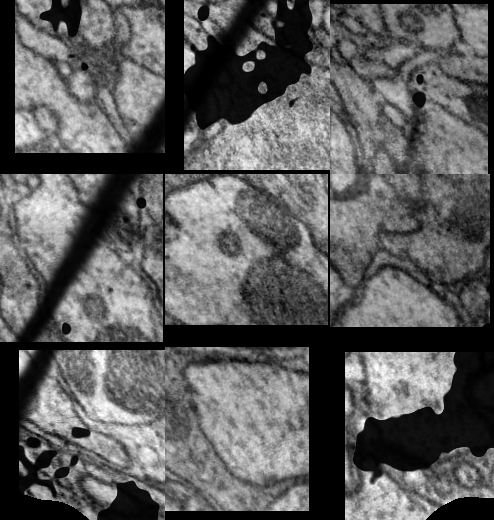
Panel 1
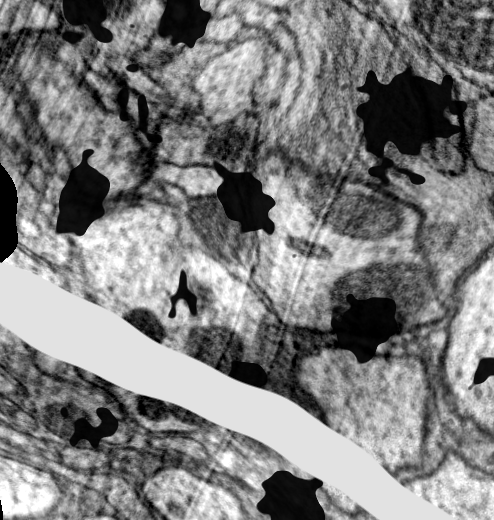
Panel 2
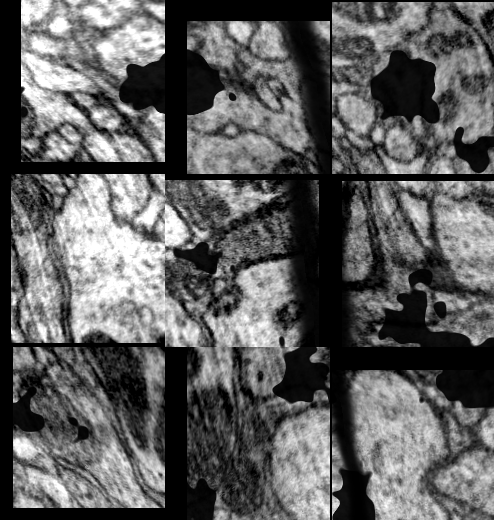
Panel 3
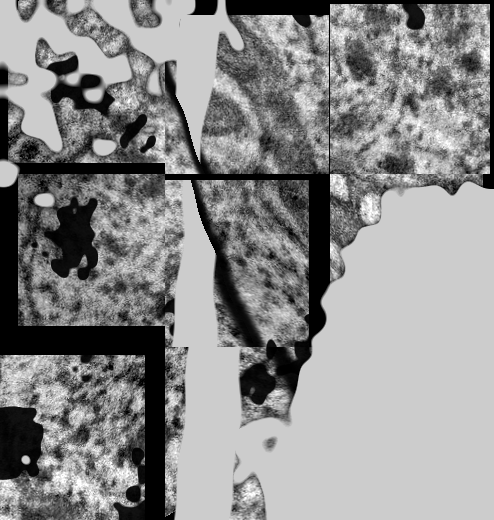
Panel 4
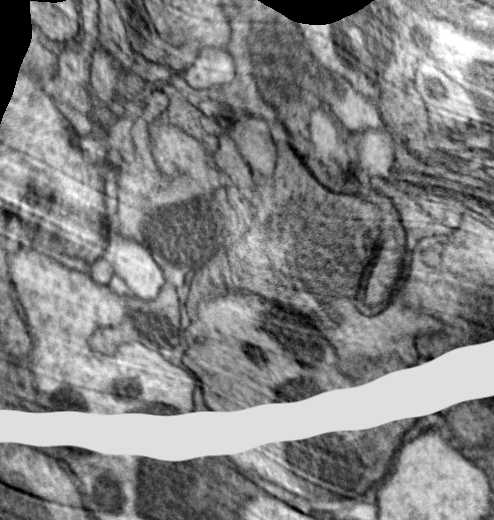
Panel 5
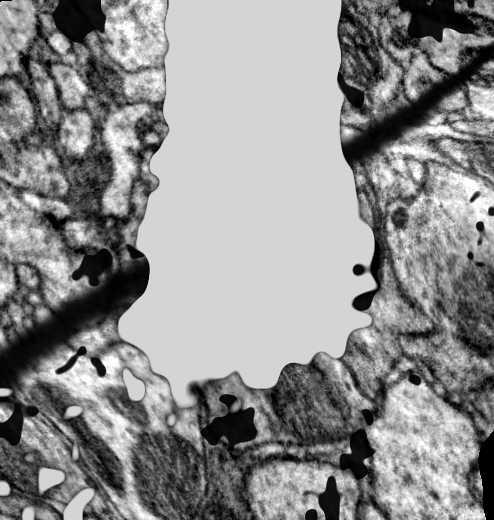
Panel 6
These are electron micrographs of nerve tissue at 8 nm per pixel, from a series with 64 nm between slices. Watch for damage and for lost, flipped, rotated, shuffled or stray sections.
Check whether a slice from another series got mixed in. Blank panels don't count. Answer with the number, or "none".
4

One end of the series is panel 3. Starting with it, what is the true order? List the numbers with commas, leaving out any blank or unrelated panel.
3, 1, 6, 5, 2

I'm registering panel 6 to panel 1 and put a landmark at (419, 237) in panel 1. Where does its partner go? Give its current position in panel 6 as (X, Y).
(441, 345)

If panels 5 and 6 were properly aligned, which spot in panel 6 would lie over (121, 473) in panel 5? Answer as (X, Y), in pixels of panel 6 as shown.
(113, 449)

